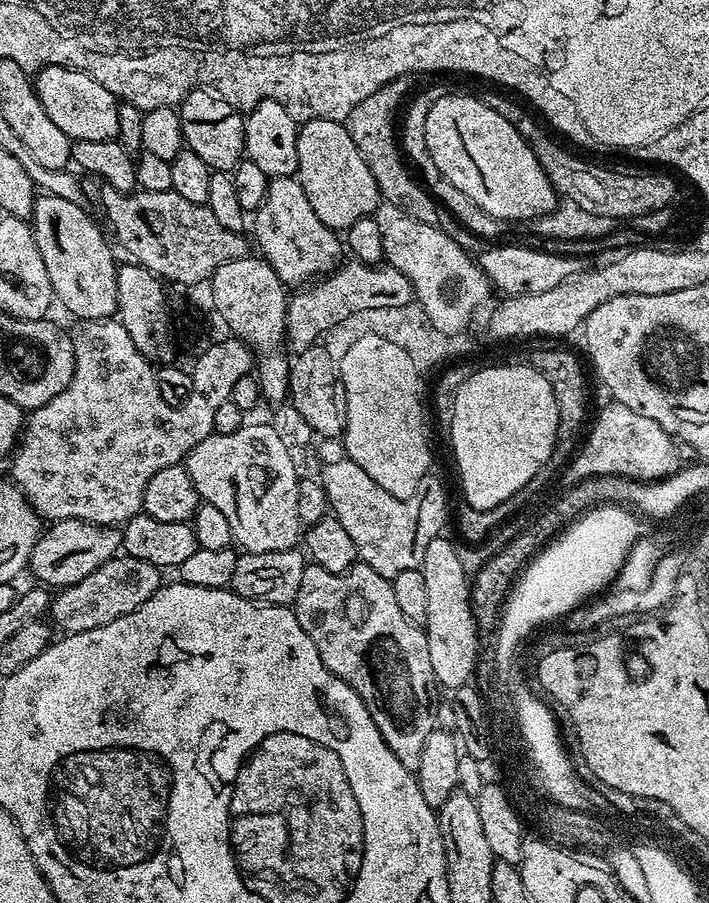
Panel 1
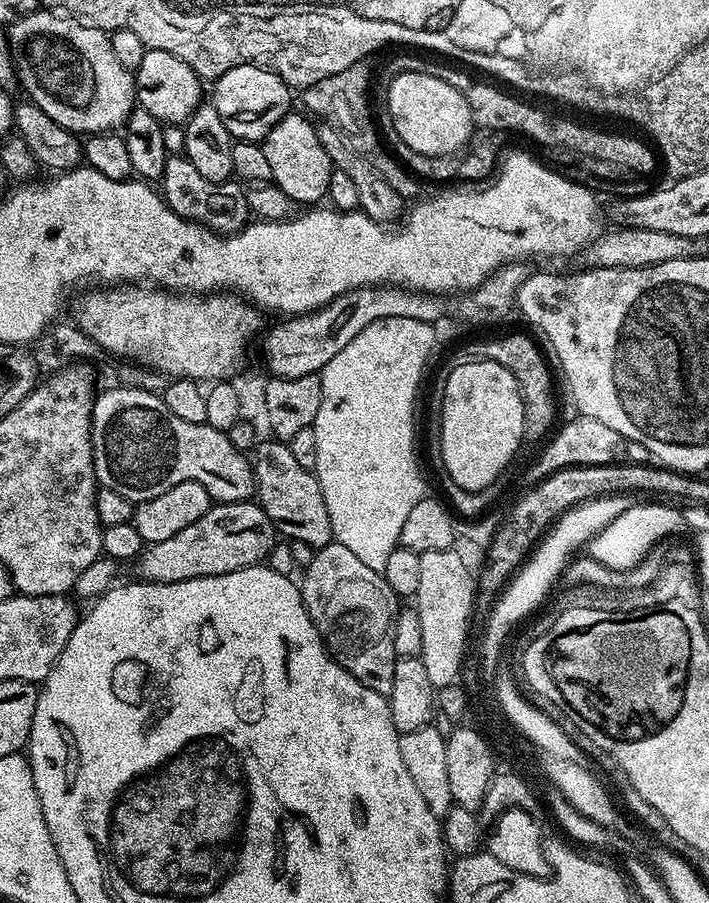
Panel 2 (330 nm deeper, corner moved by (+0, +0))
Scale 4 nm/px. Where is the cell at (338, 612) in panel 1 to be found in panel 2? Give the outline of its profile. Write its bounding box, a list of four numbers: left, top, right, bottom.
[298,542,402,697]

